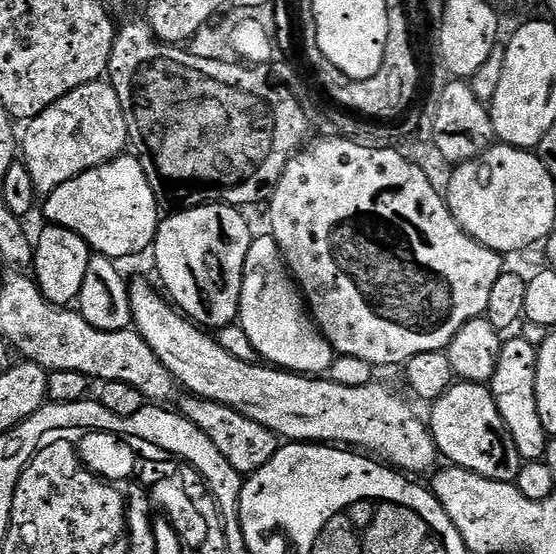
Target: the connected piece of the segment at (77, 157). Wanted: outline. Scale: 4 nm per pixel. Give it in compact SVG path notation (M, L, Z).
M105 79L71 90L24 127L21 157L33 180L38 196L46 197L65 181L99 167L122 154L129 143L128 127L116 89Z

